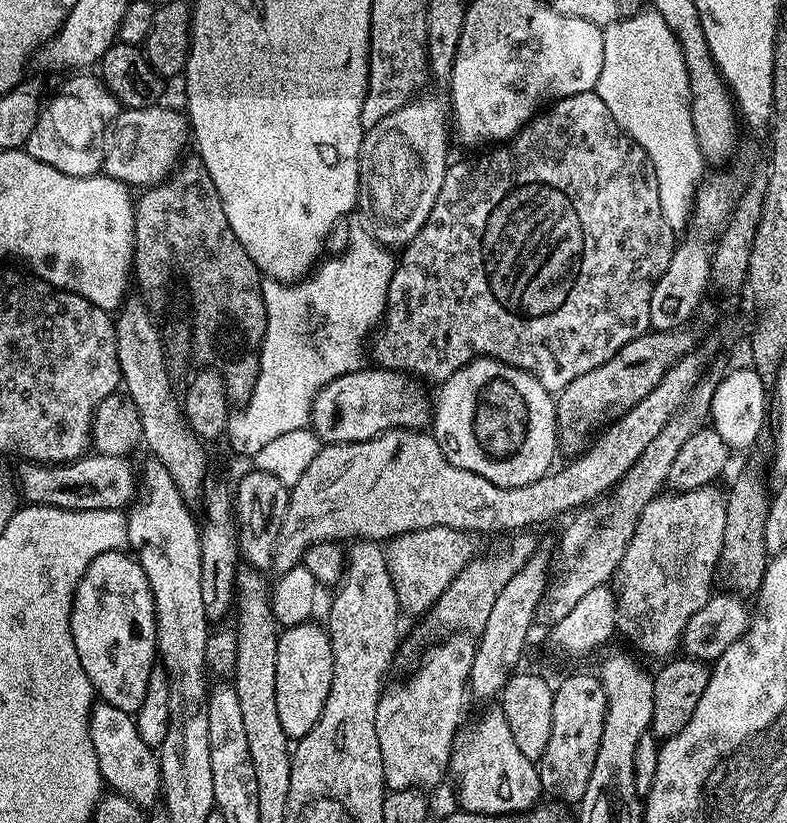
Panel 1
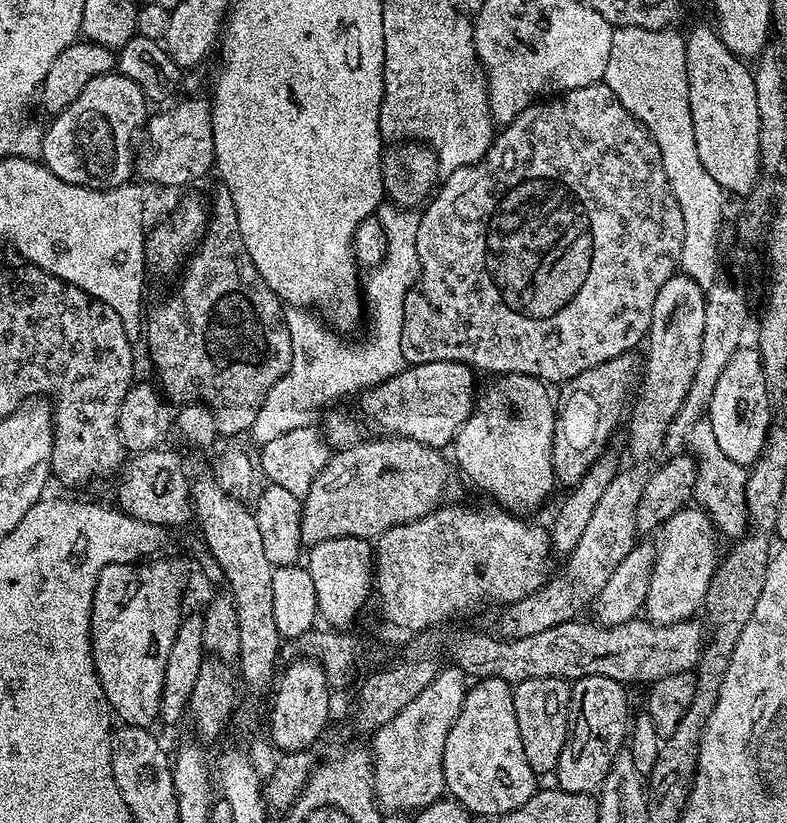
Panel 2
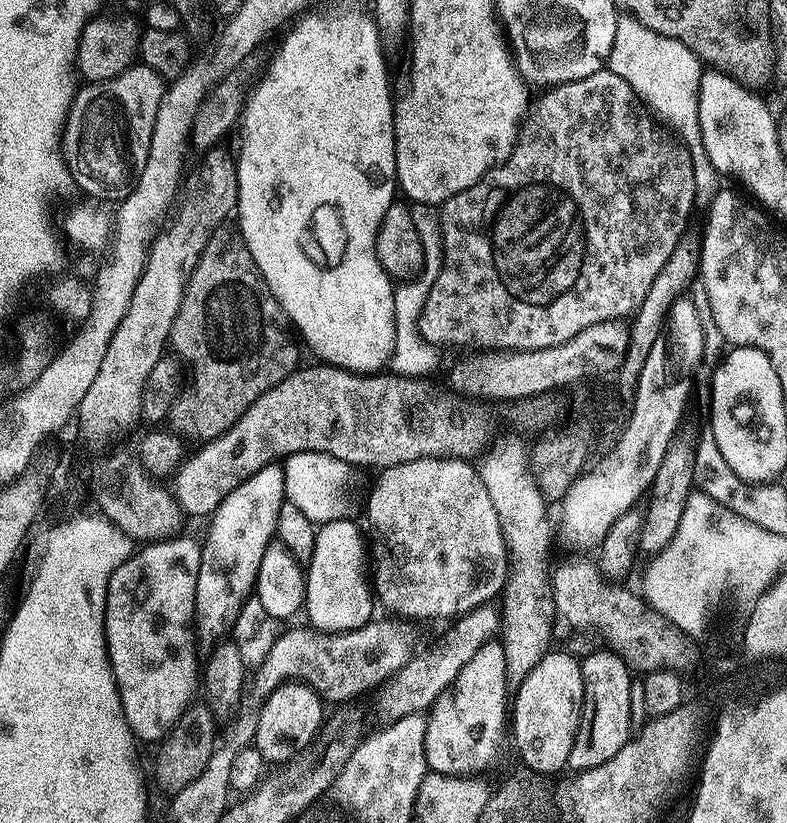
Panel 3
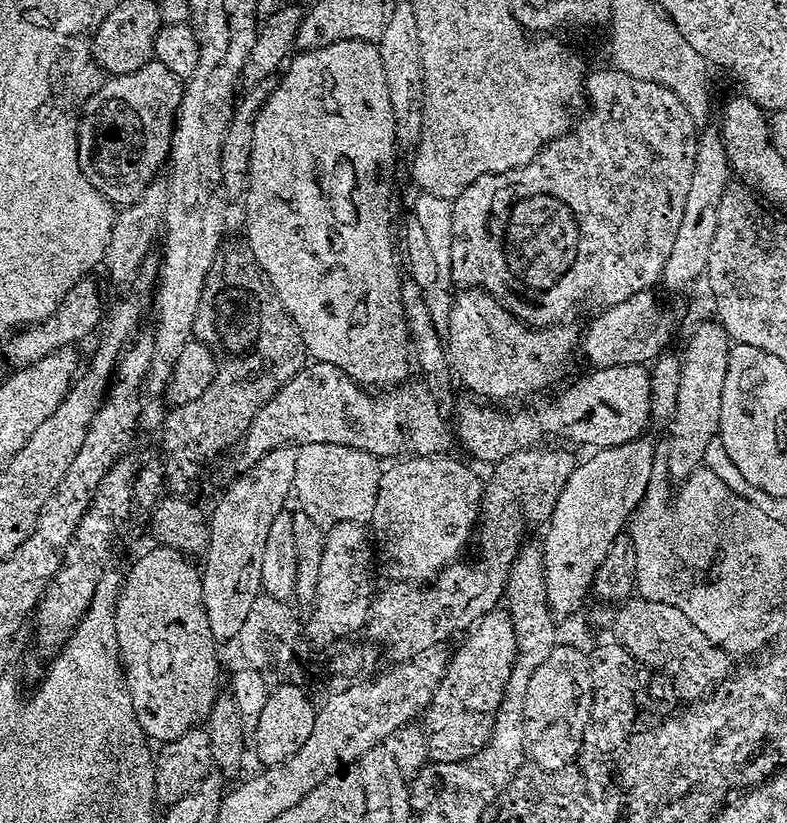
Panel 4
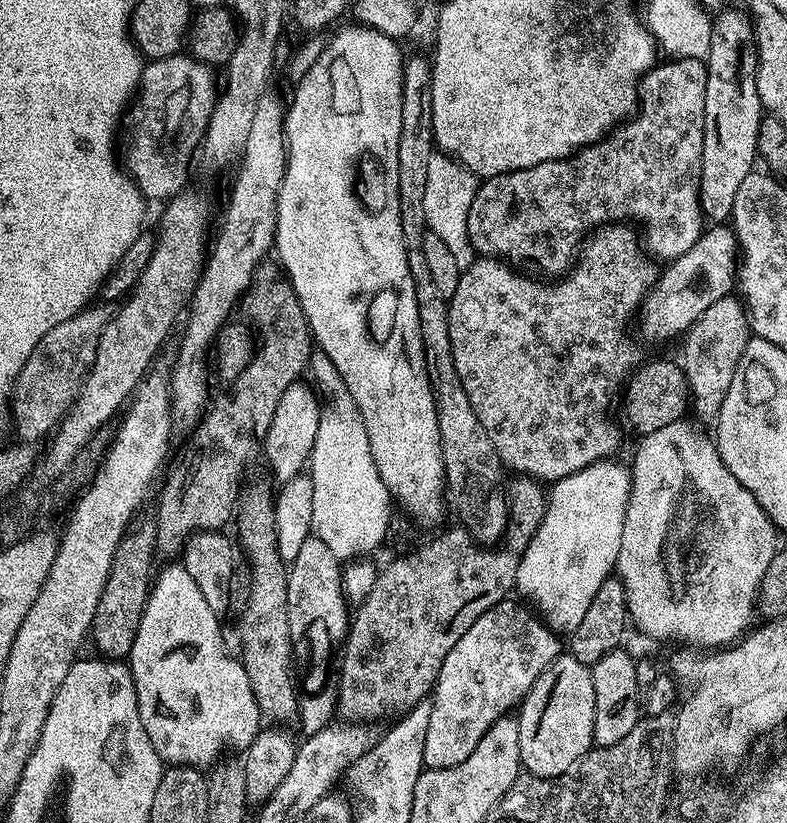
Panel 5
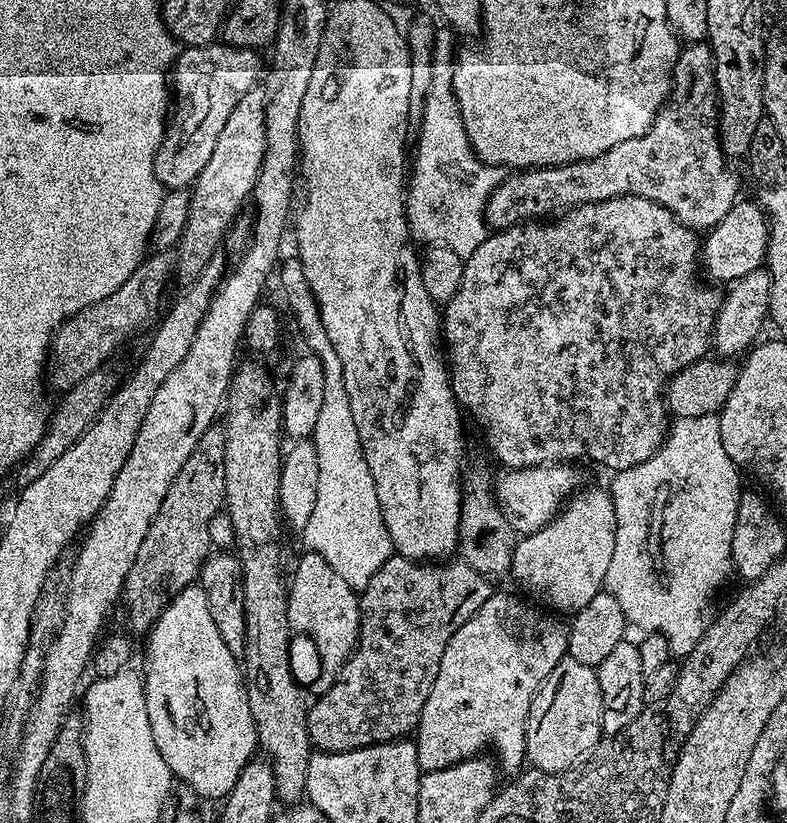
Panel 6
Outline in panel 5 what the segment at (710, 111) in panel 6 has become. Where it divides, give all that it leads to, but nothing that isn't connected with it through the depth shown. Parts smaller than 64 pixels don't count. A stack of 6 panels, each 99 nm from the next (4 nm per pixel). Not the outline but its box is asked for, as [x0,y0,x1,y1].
[468,58,708,265]

